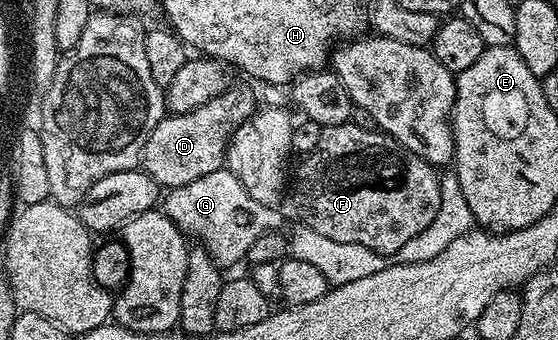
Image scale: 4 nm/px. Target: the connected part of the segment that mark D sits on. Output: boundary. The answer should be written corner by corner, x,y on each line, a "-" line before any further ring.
225,88
212,97
210,103
202,103
202,107
194,111
165,116
154,131
150,131
140,153
140,165
157,185
165,190
177,189
186,183
194,183
194,179
202,179
202,175
218,171
225,164
230,134
258,109
250,90
232,88

